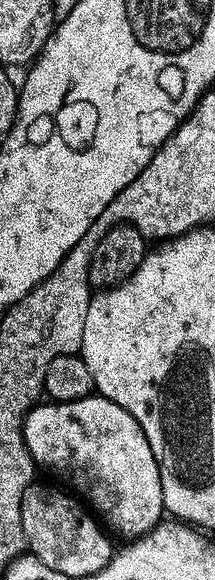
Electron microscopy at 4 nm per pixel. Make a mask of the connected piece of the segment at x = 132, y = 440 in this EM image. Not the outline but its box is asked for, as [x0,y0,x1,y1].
[24,394,165,542]

